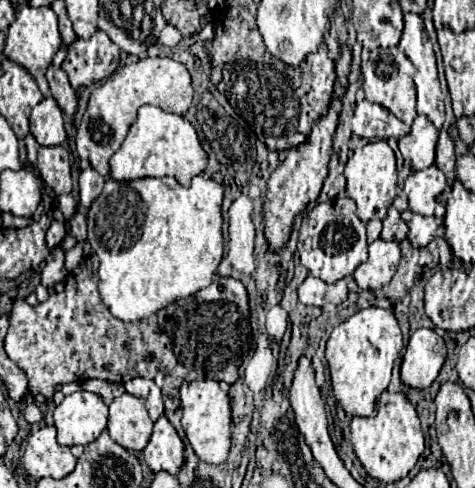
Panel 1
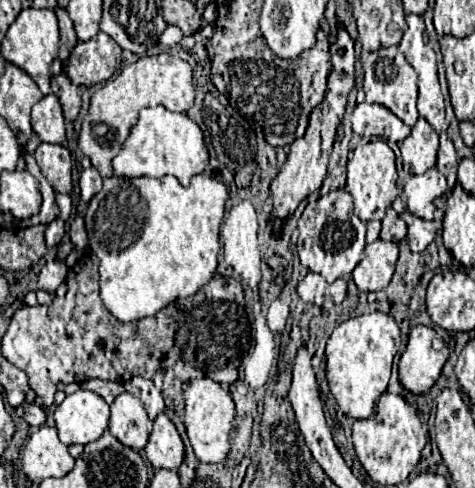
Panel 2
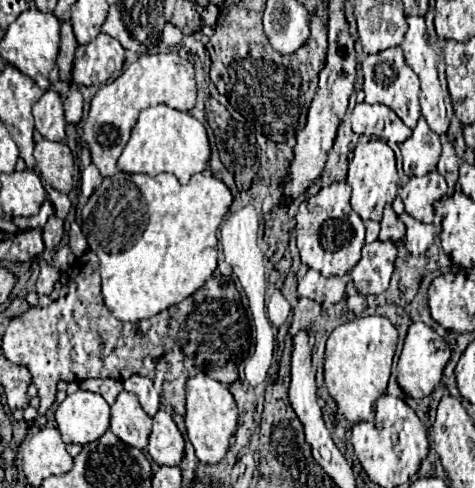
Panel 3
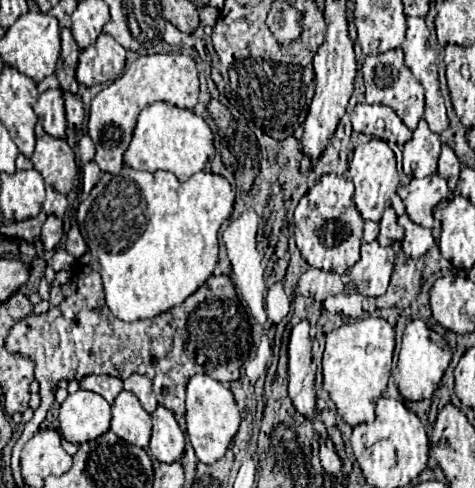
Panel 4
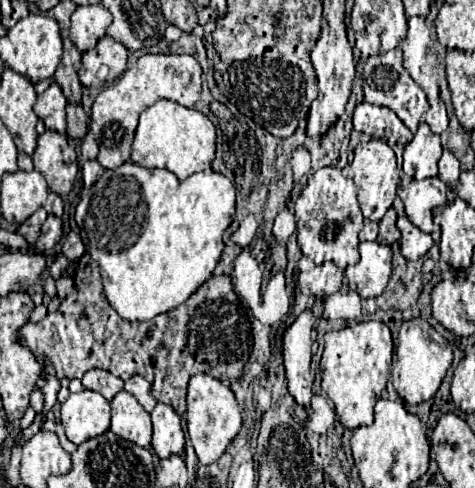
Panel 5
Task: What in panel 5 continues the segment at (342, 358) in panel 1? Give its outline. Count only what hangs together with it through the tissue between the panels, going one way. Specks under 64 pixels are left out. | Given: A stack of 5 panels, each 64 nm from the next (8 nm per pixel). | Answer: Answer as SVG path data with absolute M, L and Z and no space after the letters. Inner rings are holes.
M366 320L324 336L326 346L320 362L322 390L336 406L336 414L346 428L368 426L374 420L374 404L382 396L390 376L394 342L390 328L378 320Z

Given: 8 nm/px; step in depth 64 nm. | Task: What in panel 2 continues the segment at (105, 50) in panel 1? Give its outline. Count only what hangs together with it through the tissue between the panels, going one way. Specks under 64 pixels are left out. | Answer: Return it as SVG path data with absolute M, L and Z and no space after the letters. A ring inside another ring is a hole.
M98 32L92 40L78 42L70 52L64 72L76 86L92 86L106 82L120 68L122 48L104 32Z

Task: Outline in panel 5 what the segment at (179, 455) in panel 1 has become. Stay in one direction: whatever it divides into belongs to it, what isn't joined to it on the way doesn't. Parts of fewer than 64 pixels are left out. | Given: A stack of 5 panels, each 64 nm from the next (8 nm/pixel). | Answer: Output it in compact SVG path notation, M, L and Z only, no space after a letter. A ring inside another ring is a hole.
M156 404L152 412L152 424L152 450L160 460L184 452L184 432L180 426L180 416L170 406Z

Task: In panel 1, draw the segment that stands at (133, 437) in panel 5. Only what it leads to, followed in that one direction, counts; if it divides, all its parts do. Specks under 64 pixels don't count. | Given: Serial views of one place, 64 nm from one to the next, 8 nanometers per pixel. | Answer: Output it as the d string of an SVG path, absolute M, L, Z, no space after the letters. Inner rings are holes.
M128 392L110 404L108 432L116 444L128 452L142 452L150 442L154 422L148 416L144 402Z

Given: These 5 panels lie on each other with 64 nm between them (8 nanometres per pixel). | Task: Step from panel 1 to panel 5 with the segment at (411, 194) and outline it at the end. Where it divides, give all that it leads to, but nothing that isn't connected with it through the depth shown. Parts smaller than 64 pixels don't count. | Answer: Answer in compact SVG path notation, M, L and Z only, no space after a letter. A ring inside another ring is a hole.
M436 176L428 180L412 180L404 208L408 220L424 232L432 232L432 208L446 204L446 184Z

